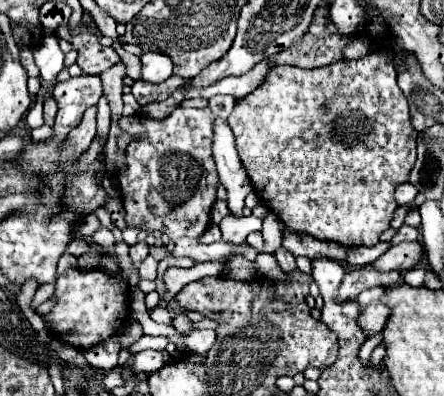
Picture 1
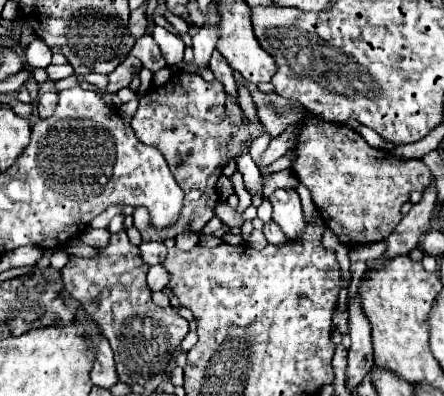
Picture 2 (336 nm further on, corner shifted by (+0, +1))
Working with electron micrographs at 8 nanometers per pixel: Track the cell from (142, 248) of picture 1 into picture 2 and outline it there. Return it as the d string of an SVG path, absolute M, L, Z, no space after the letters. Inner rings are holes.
M142 242L140 244L140 254L142 260L152 266L152 264L160 264L166 258L166 246L162 242Z

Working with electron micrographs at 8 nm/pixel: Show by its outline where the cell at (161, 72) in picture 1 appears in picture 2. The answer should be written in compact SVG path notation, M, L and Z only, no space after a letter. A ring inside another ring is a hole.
M156 26L154 32L152 32L152 38L156 40L156 44L160 46L160 52L166 60L166 64L172 68L172 66L178 66L182 60L184 60L184 42L180 36L168 32L166 28L162 26Z

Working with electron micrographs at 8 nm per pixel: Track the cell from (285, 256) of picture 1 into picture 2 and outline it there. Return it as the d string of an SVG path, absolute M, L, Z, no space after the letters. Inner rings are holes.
M276 222L264 224L264 234L266 234L266 240L268 240L270 244L274 244L274 246L286 244L286 236L284 236L284 232L278 228Z

